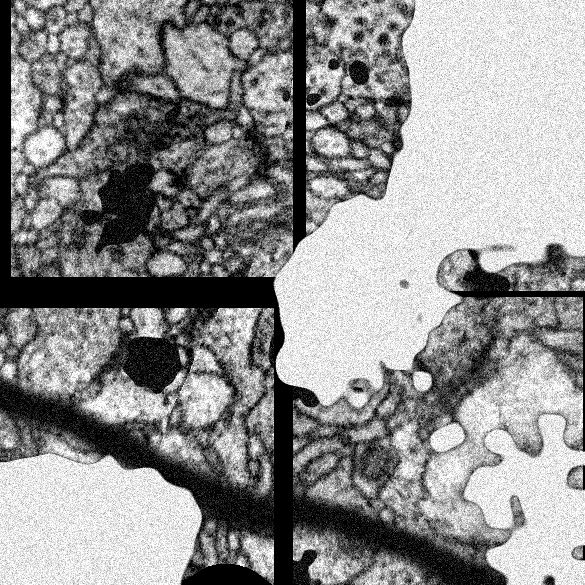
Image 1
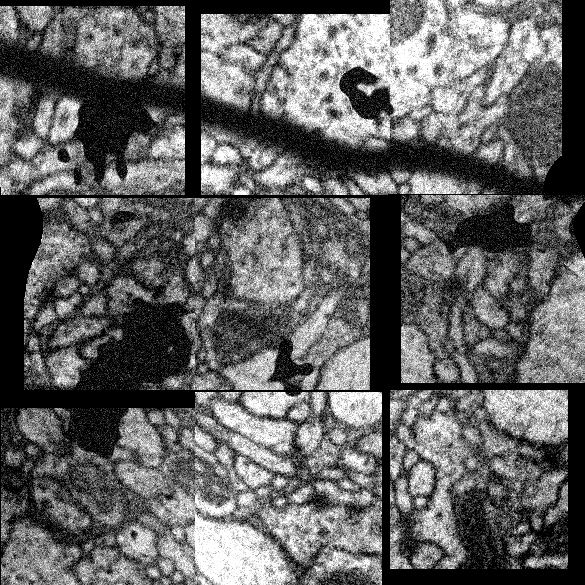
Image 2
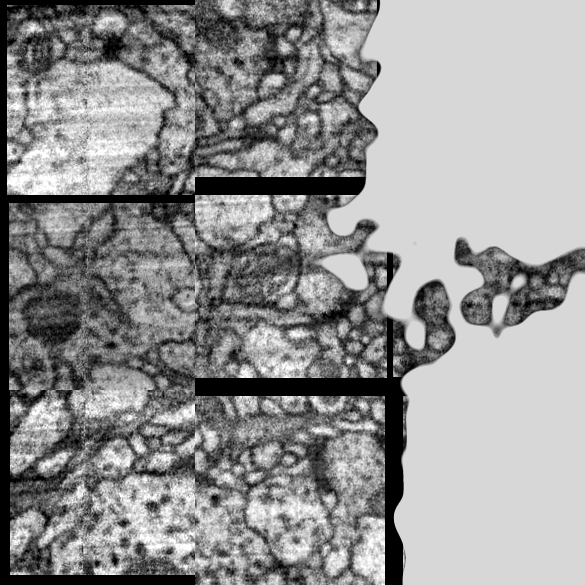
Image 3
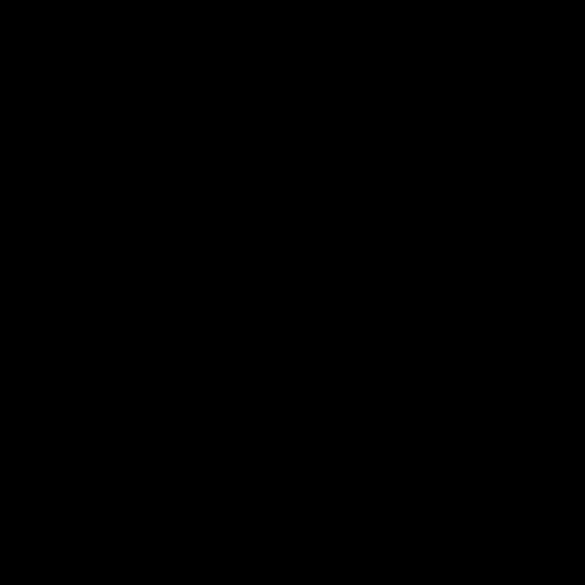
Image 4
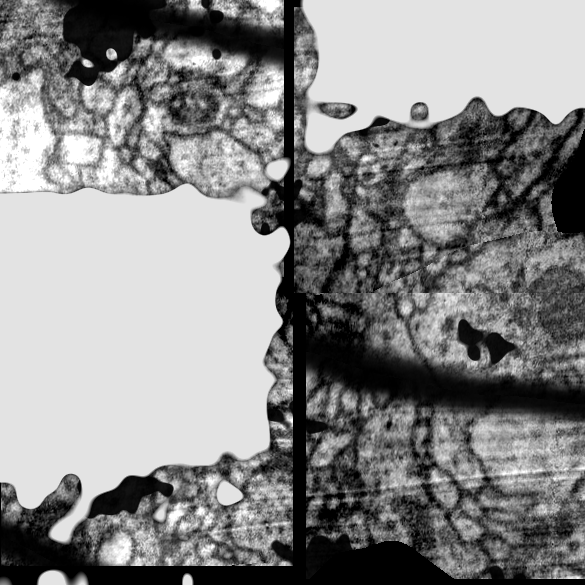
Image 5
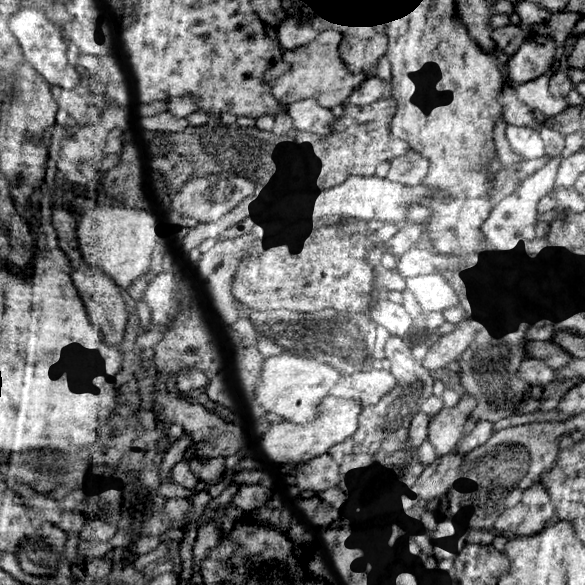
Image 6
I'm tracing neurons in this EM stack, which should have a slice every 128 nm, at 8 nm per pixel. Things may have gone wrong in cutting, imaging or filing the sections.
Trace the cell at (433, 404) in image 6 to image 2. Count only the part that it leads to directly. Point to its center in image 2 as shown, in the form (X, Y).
(170, 436)

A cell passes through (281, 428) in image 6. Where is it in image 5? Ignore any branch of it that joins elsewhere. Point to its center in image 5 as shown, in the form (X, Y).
(197, 53)

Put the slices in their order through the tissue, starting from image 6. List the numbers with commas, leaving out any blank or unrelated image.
6, 2, 1, 3, 5

